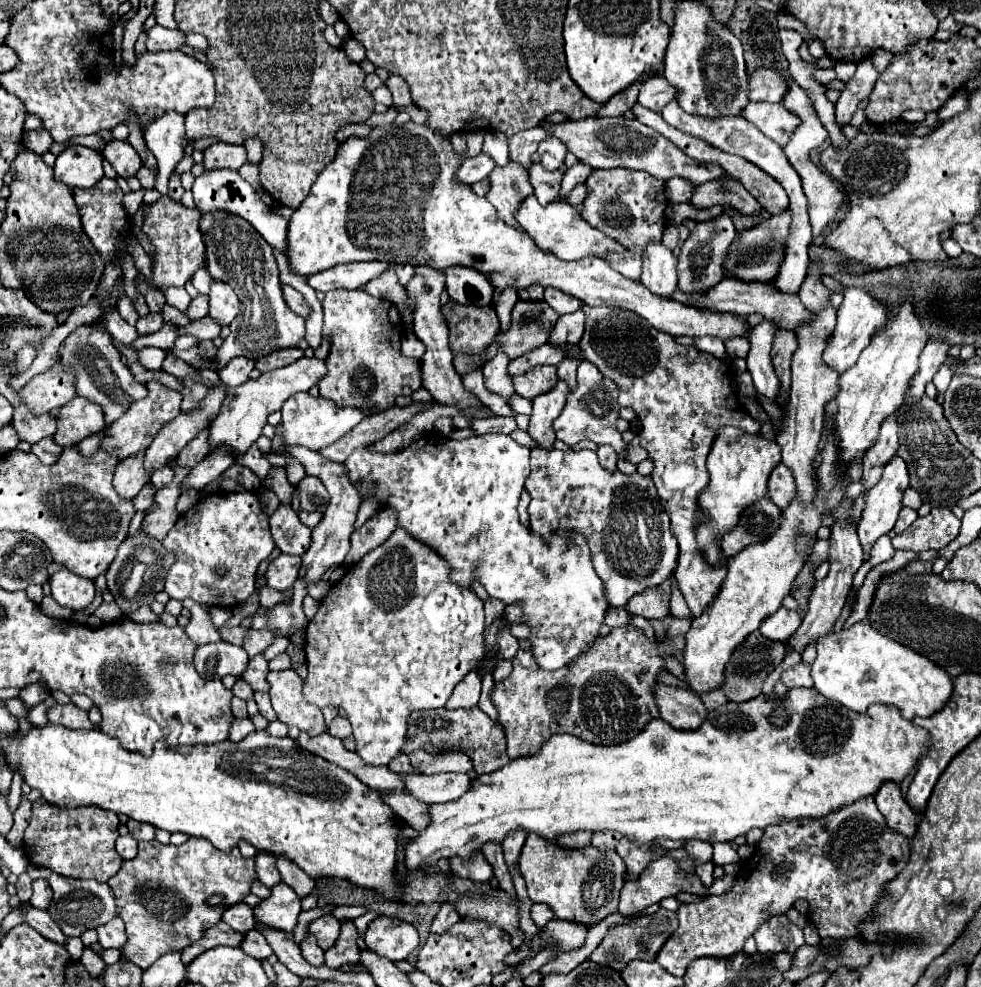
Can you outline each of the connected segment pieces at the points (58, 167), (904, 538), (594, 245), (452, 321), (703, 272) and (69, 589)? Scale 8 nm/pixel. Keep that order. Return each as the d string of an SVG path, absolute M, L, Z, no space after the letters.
M69 146L63 150L53 166L55 180L71 190L91 188L103 178L103 156L87 146Z
M931 508L927 516L919 516L903 534L893 538L893 548L895 550L913 550L913 552L923 552L923 550L939 550L947 546L955 536L959 534L959 518L949 510L949 508Z
M527 196L521 202L519 210L515 212L515 220L533 238L533 242L541 250L553 252L557 258L563 258L563 260L579 260L585 256L605 258L607 252L621 250L621 246L615 240L611 240L609 236L605 236L603 232L593 228L587 220L581 218L581 214L577 214L577 210L571 204L561 202L561 200L551 202L547 206L541 206L535 196Z
M449 300L443 306L443 316L449 326L449 348L453 354L483 354L499 332L499 318L491 306L461 306Z
M721 214L719 218L711 222L699 222L697 228L691 232L691 236L685 240L681 254L679 254L679 264L677 264L677 274L679 274L679 290L683 292L707 292L711 286L719 284L725 274L723 274L723 258L727 256L727 250L735 238L735 228L729 216Z
M61 568L59 572L55 572L51 576L49 584L51 584L51 590L53 590L51 596L61 606L65 606L69 610L83 610L95 598L93 580L79 578L79 574L75 574L67 568Z

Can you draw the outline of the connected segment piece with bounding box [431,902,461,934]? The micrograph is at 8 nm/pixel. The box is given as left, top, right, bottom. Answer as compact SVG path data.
M453 902L443 904L443 906L439 908L439 912L437 912L433 924L431 924L431 932L443 934L443 932L447 932L447 930L449 930L455 922L459 922L459 920L461 920L461 918L459 918L459 914L457 914Z

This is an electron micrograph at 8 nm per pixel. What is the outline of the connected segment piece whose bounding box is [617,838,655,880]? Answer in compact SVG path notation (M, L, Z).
M621 838L621 842L617 844L617 852L623 858L623 862L627 864L627 872L629 872L629 878L627 880L637 878L647 868L647 864L653 860L653 856L649 852L653 844L655 842L651 842L647 846L635 846L627 838Z

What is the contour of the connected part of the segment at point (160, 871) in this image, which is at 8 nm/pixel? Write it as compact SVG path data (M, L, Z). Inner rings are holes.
M189 838L181 846L163 846L157 840L139 842L139 854L131 860L123 860L121 870L107 882L115 894L117 914L125 922L127 942L121 948L123 958L147 970L163 954L171 950L183 950L187 944L199 940L207 928L221 920L223 910L243 902L243 898L251 894L251 880L255 880L253 868L255 858L243 858L237 848L231 852L215 850L215 846L211 846L205 838Z

